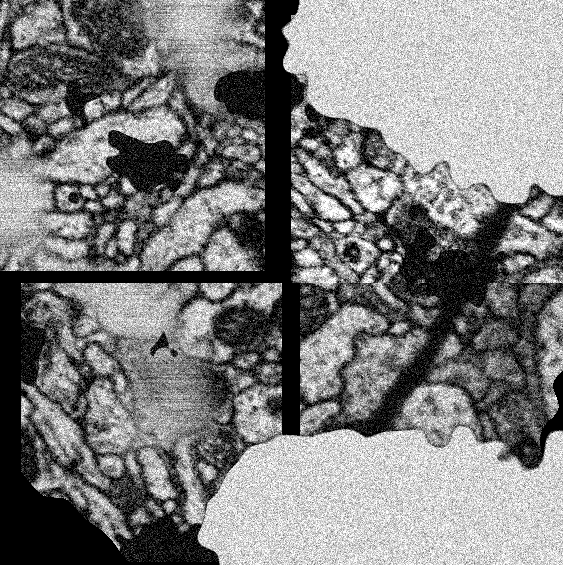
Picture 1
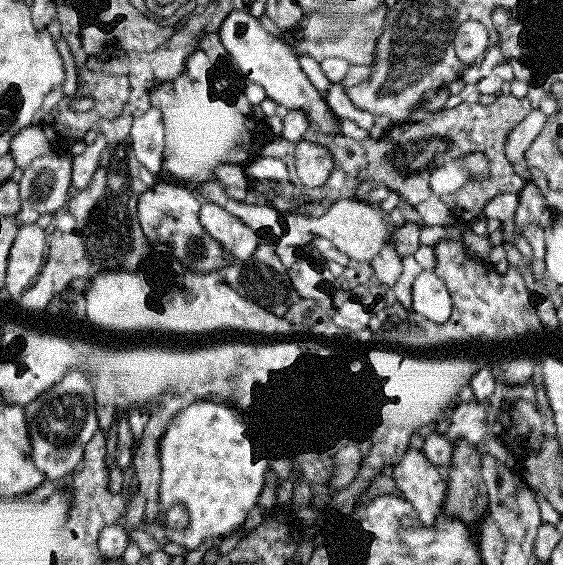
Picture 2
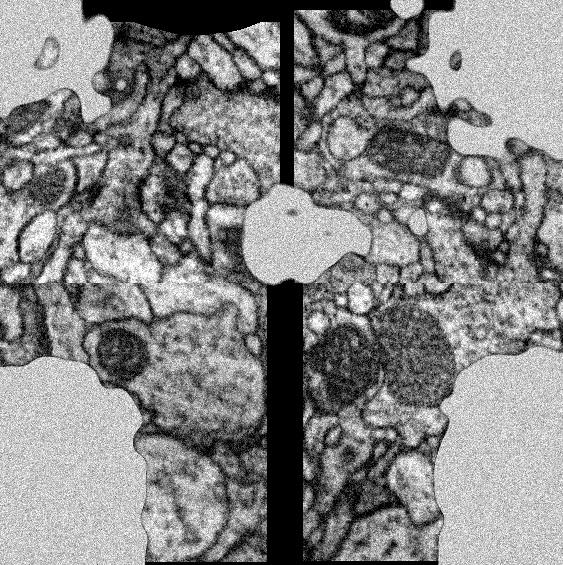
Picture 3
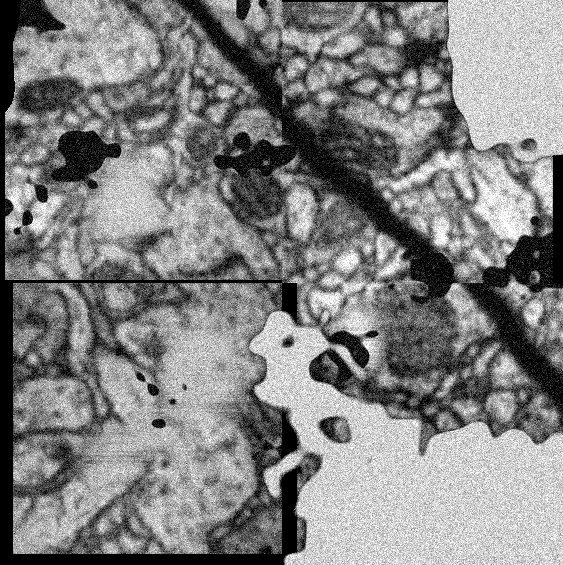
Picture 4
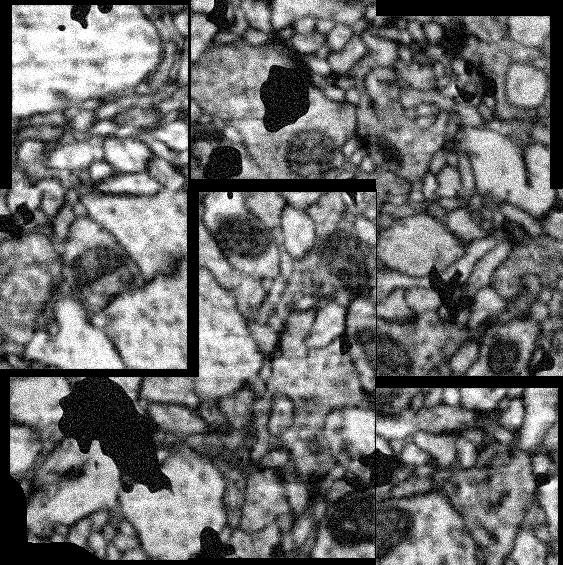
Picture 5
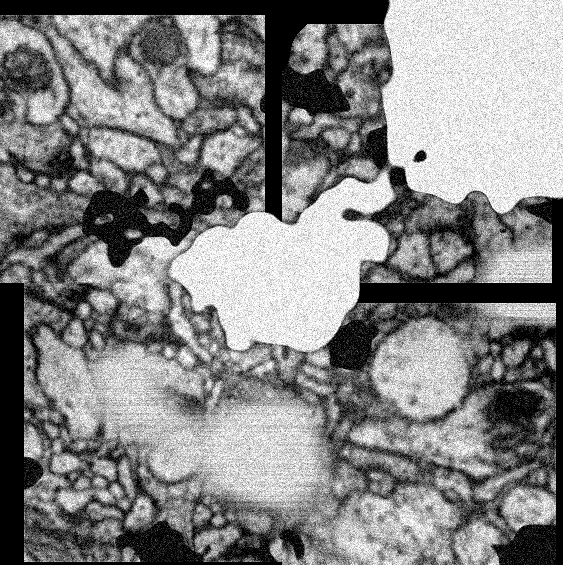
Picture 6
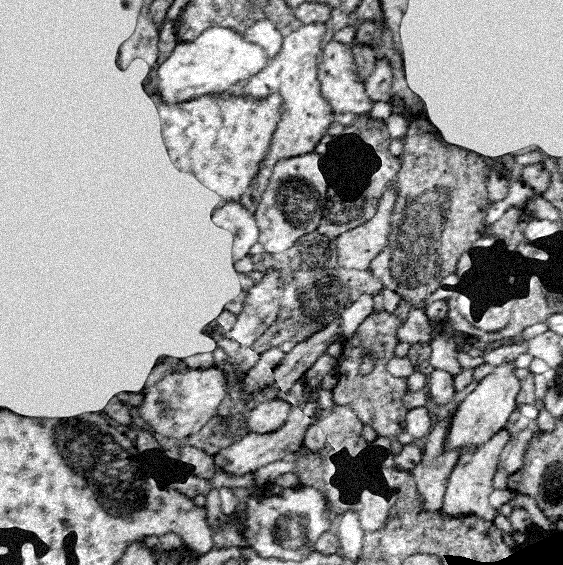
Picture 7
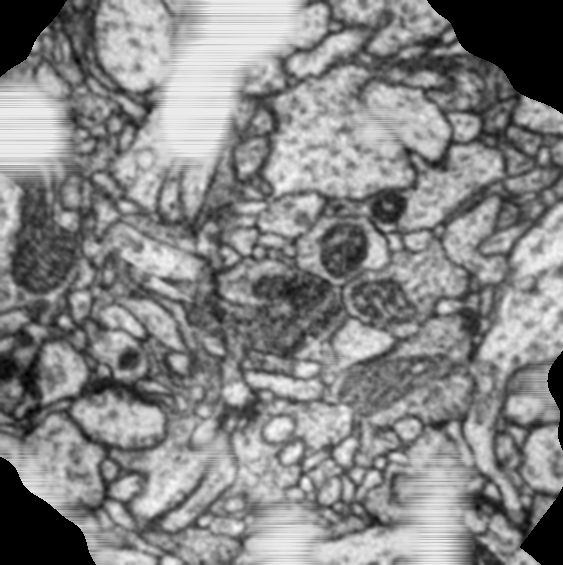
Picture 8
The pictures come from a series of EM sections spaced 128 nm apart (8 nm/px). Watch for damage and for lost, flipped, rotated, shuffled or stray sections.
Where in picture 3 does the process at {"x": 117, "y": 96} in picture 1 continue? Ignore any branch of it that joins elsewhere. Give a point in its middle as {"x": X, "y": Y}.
{"x": 398, "y": 61}

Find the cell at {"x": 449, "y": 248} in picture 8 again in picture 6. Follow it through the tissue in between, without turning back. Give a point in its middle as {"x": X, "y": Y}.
{"x": 133, "y": 152}

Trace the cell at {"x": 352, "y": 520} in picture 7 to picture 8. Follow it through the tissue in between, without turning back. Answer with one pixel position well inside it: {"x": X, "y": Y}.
{"x": 124, "y": 488}

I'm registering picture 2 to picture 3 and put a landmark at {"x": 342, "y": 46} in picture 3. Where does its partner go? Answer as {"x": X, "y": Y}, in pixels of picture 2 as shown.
{"x": 315, "y": 60}

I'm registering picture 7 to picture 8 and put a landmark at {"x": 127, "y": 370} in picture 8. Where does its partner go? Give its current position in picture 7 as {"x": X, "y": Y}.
{"x": 255, "y": 478}

